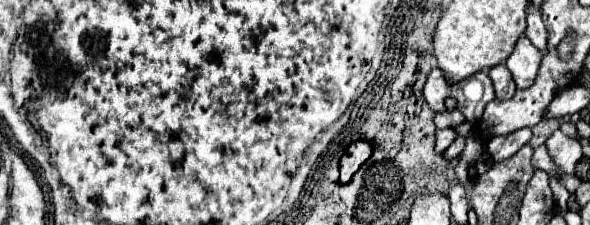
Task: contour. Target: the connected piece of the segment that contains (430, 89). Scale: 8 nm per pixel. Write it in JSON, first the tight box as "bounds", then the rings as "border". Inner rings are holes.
{"bounds":[424,68,460,112],"border":[[[434,68],[426,80],[426,86],[424,86],[424,96],[426,96],[426,102],[428,106],[434,110],[434,112],[444,112],[446,110],[446,104],[444,100],[448,96],[454,96],[454,98],[460,98],[458,96],[458,84],[450,86],[446,84],[444,80],[444,74],[440,68]]]}

